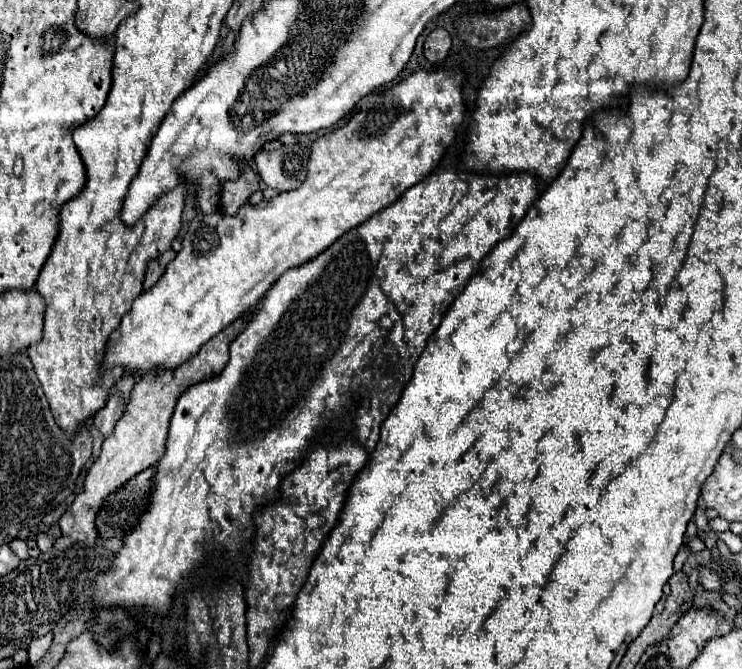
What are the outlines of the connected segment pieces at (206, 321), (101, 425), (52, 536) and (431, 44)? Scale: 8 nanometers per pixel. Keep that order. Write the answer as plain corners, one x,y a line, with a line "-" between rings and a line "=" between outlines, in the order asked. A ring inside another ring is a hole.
460,70
414,72
406,80
386,90
378,98
378,104
376,92
366,96
358,112
344,126
322,134
312,144
308,176
300,188
280,192
278,196
262,200
256,206
244,204
234,216
220,212
206,216
198,212
184,234
182,250
168,264
164,276
158,280
158,284
134,300
130,312
126,312
120,326
110,334
102,366
106,370
124,368
124,372
134,374
136,378
154,370
176,370
190,360
190,356
198,354
202,344
258,304
286,270
316,258
342,234
394,204
408,188
432,174
450,148
450,142
456,138
456,130
464,122
466,114
462,84
464,74
=
114,394
108,398
106,406
94,414
92,424
102,432
104,438
108,438
112,434
116,422
122,418
122,406
124,406
124,402
122,402
120,394
=
54,524
54,526
50,526
48,530
40,532
40,534
36,536
36,542
38,542
38,548
40,548
42,552
50,550
50,548
52,548
52,544
54,544
54,540
58,538
58,534
60,534
60,526
58,526
58,524
=
436,28
432,34
428,34
428,38
424,42
424,56
430,64
438,64
448,56
450,46
452,46
452,38
450,38
448,30

